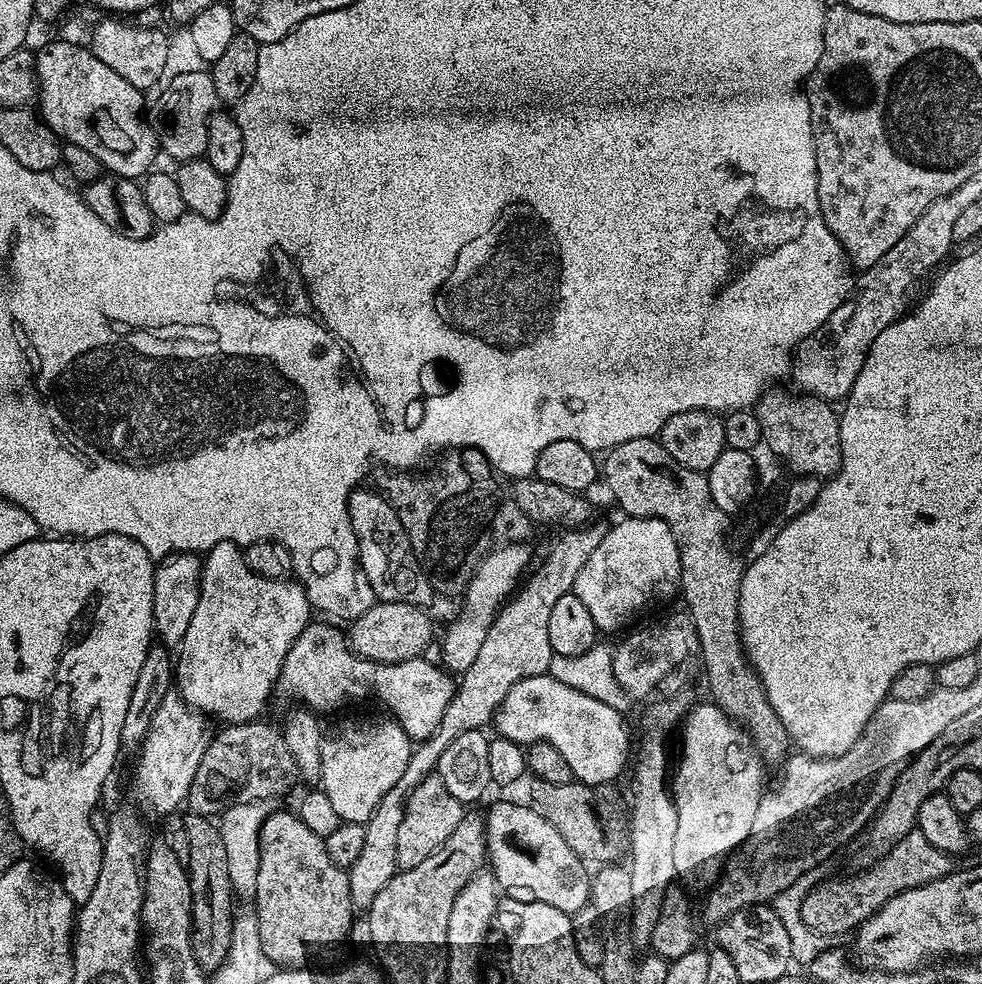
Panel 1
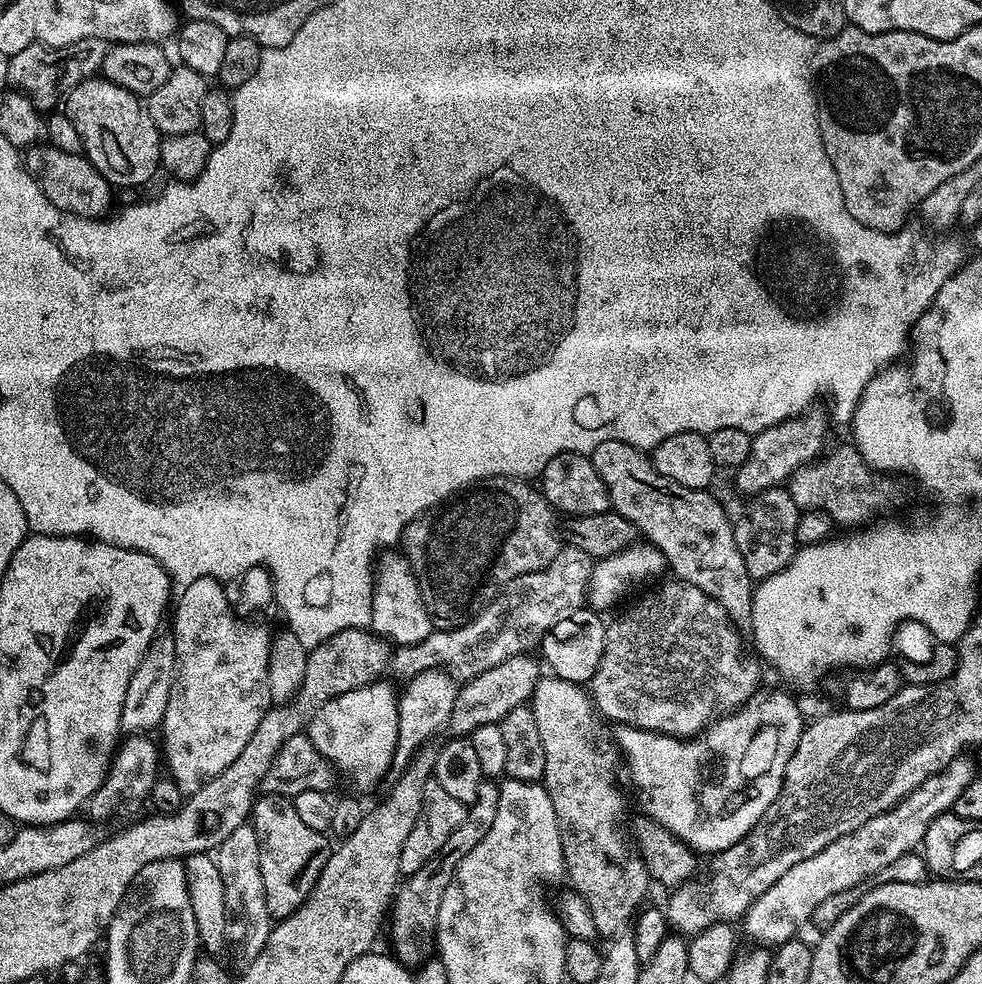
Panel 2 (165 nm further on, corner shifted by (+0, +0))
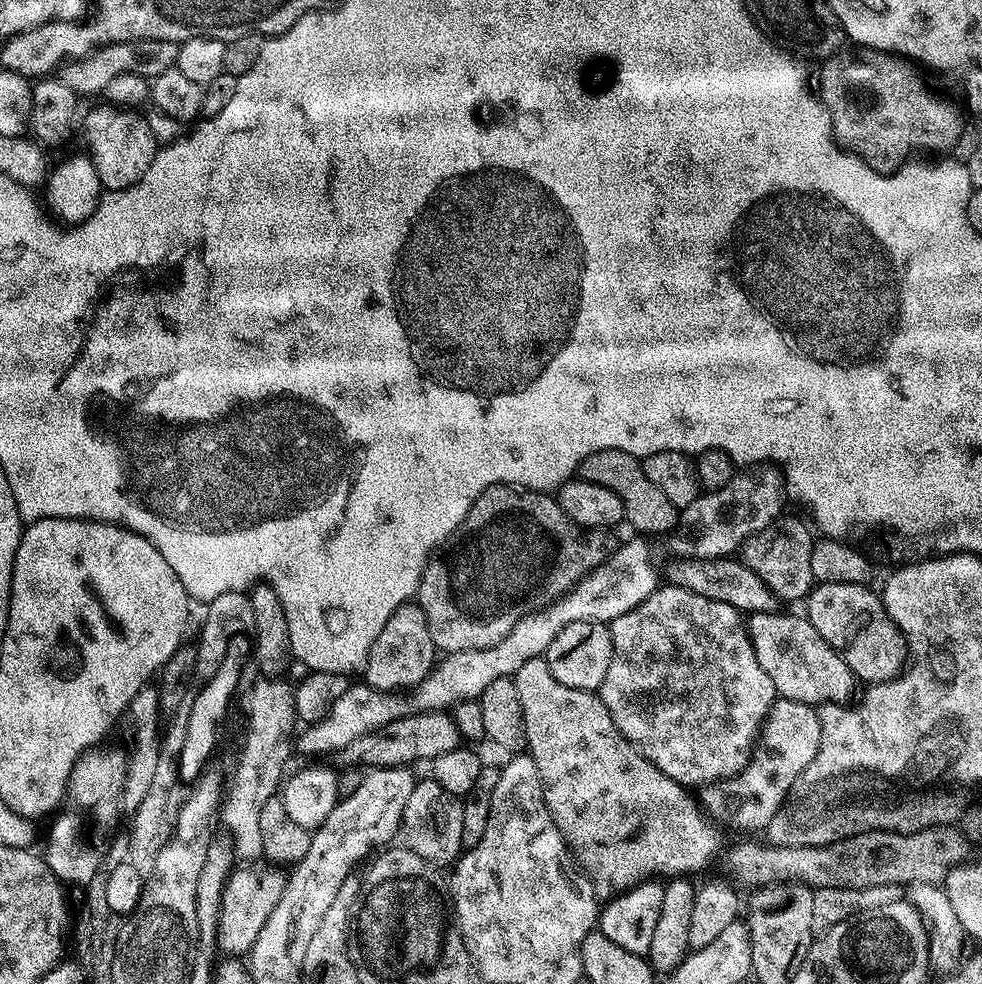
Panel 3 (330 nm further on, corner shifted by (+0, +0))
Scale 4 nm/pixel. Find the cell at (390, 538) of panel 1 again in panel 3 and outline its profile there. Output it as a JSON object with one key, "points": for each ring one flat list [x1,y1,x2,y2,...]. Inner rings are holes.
{"points":[[407,602,398,606,394,614,390,614,390,620,386,622,386,626,382,626,382,634,374,638,374,646,370,646,370,658,362,673,363,683,384,691,415,686,432,671,437,656,438,650,430,638,426,614,419,603]]}

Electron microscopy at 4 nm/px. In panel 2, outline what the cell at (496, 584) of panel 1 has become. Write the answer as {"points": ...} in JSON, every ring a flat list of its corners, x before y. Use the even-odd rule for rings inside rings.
{"points":[[428,668,411,677,408,686,399,697,398,736,396,753,393,755,391,771,399,774,412,763,412,757,425,747,424,744,435,732,448,728,448,719,454,710,458,684,449,673,439,668]]}

